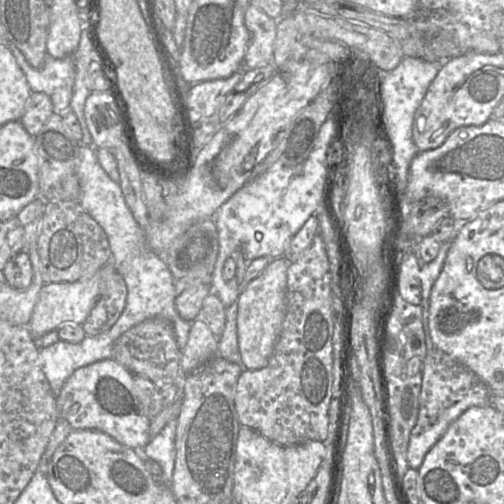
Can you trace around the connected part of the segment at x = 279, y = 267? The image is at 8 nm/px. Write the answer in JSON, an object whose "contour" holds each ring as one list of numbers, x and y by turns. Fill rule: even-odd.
{"contour":[[281,256,269,261,259,276,250,281,237,298,237,340,245,370,267,366,273,354,286,314,286,286,289,262]]}

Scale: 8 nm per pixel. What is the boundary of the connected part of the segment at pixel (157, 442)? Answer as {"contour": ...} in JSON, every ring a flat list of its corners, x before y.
{"contour":[[177,419,168,424,144,447,145,454,162,468,162,483,170,484,176,457,175,436]]}

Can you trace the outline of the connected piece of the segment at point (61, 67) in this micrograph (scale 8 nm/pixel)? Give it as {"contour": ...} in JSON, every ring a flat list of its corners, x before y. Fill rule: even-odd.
{"contour":[[10,44,8,49,24,73,30,91,47,94,53,105,53,113,64,115,73,93,74,59,72,57,56,59,46,56,41,68,33,68,17,47]]}

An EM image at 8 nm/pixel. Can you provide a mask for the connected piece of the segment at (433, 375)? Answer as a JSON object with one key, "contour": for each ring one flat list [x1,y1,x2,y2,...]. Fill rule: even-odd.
{"contour":[[437,348,427,353,423,364,418,419,410,433,407,449,409,467,419,469,428,451,464,411,487,405,491,405,489,389,474,372]]}

